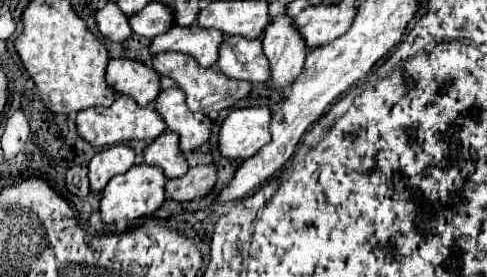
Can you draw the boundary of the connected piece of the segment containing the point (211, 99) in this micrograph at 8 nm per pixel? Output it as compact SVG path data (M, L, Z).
M180 52L154 54L152 66L154 66L154 70L158 74L170 76L186 92L186 102L188 102L188 108L192 112L204 112L204 114L208 114L210 110L220 112L224 108L234 106L242 98L246 98L250 94L250 90L252 90L252 84L250 82L226 78L226 74L222 74L218 68L214 68L214 66L212 68L204 68L194 58L190 58L188 54L180 54Z

